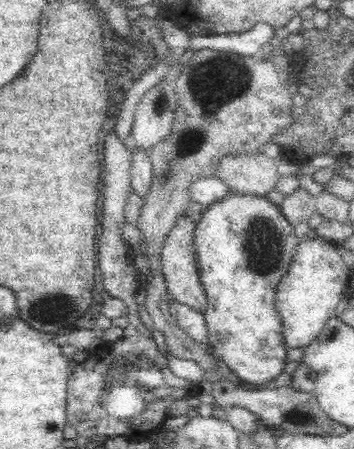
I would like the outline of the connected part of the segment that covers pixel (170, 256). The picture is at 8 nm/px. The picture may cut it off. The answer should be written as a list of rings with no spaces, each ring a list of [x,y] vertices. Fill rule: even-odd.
[[[183,213],[176,225],[170,230],[164,247],[164,272],[167,275],[169,293],[173,300],[202,312],[207,308],[207,298],[204,285],[201,283],[200,269],[196,260],[195,240],[199,220],[195,214]]]

